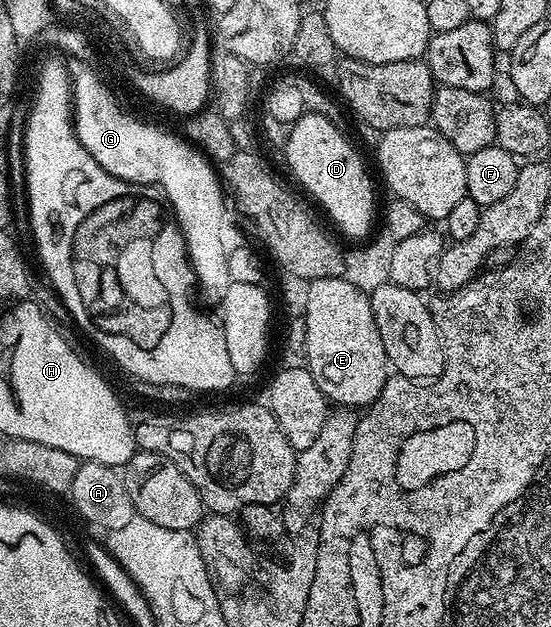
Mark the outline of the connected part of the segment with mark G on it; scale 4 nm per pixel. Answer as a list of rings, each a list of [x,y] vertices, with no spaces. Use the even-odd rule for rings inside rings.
[[[74,65],[70,74],[75,135],[104,171],[134,185],[149,185],[161,190],[178,218],[200,297],[202,293],[204,300],[219,303],[231,282],[229,260],[232,251],[244,244],[244,237],[230,214],[231,206],[223,182],[220,177],[218,182],[214,174],[215,166],[181,136],[173,137],[138,117],[129,117],[118,106],[116,97],[106,97],[106,93],[102,93],[102,85],[94,81],[94,73],[86,69],[87,65]]]

